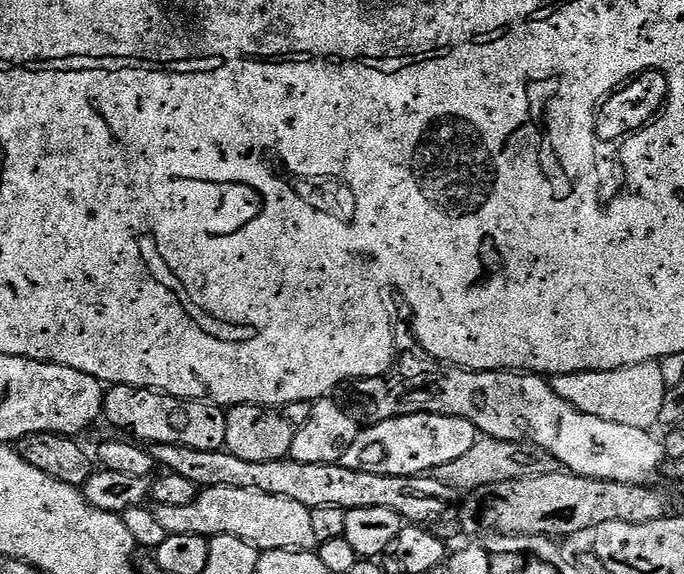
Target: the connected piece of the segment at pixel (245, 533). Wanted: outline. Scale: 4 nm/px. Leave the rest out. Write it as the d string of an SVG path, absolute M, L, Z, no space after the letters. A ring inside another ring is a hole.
M206 488L197 491L190 506L162 506L154 508L158 523L170 534L198 534L199 536L221 536L230 534L242 538L261 550L279 548L302 548L312 550L317 547L314 525L310 522L311 508L294 502L294 498L262 494L258 490L238 490L237 488Z

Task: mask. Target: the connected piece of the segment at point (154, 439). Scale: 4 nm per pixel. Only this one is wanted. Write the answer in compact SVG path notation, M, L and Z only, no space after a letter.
M113 384L105 391L102 416L114 427L121 428L124 431L121 433L149 445L177 444L194 450L219 452L226 442L225 409L204 398L183 400L167 392L153 392L150 388Z

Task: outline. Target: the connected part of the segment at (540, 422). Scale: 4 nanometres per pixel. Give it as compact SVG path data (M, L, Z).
M425 355L424 368L420 364L393 366L381 376L355 381L356 400L364 407L368 424L390 422L390 418L406 418L414 414L442 414L469 420L477 433L493 440L528 441L546 450L560 463L561 469L595 480L609 480L623 484L657 483L666 464L664 445L655 440L647 428L622 426L622 422L606 422L606 418L594 418L594 414L582 414L562 399L545 377L531 372L505 370L503 372L471 372L469 368L458 368L454 364L443 364L434 357Z

